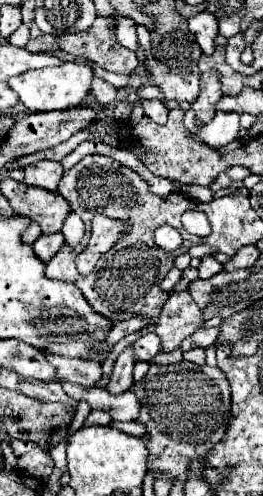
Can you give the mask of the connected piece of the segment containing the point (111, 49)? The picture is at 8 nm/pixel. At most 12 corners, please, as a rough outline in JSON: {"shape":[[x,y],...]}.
{"shape":[[97,16],[85,32],[61,36],[73,56],[129,74],[139,62],[117,42],[113,18]]}

